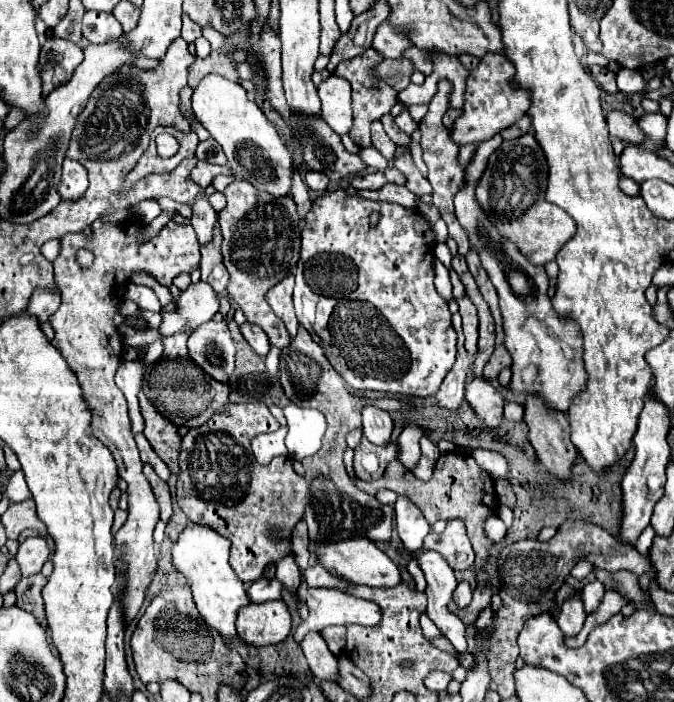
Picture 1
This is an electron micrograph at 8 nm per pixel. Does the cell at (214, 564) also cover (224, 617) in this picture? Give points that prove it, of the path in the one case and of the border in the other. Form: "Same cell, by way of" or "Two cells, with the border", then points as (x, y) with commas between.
Same cell, by way of (210, 593)

